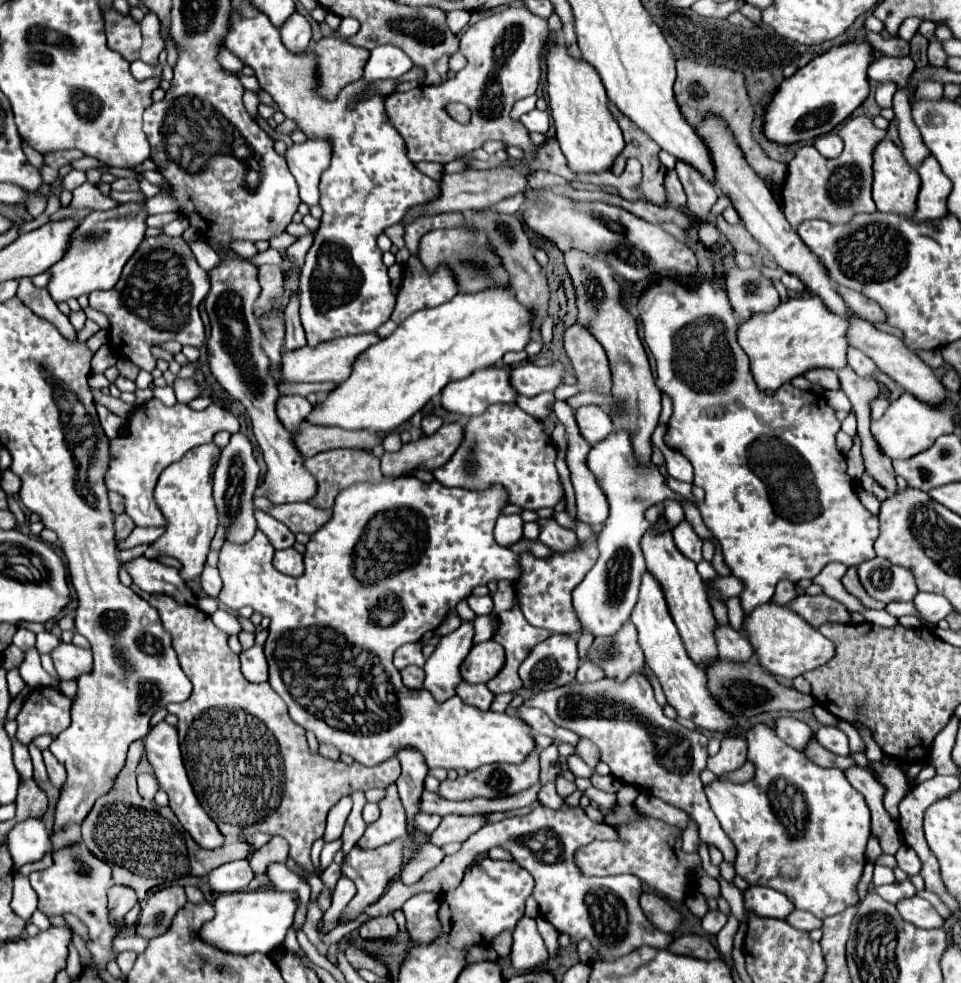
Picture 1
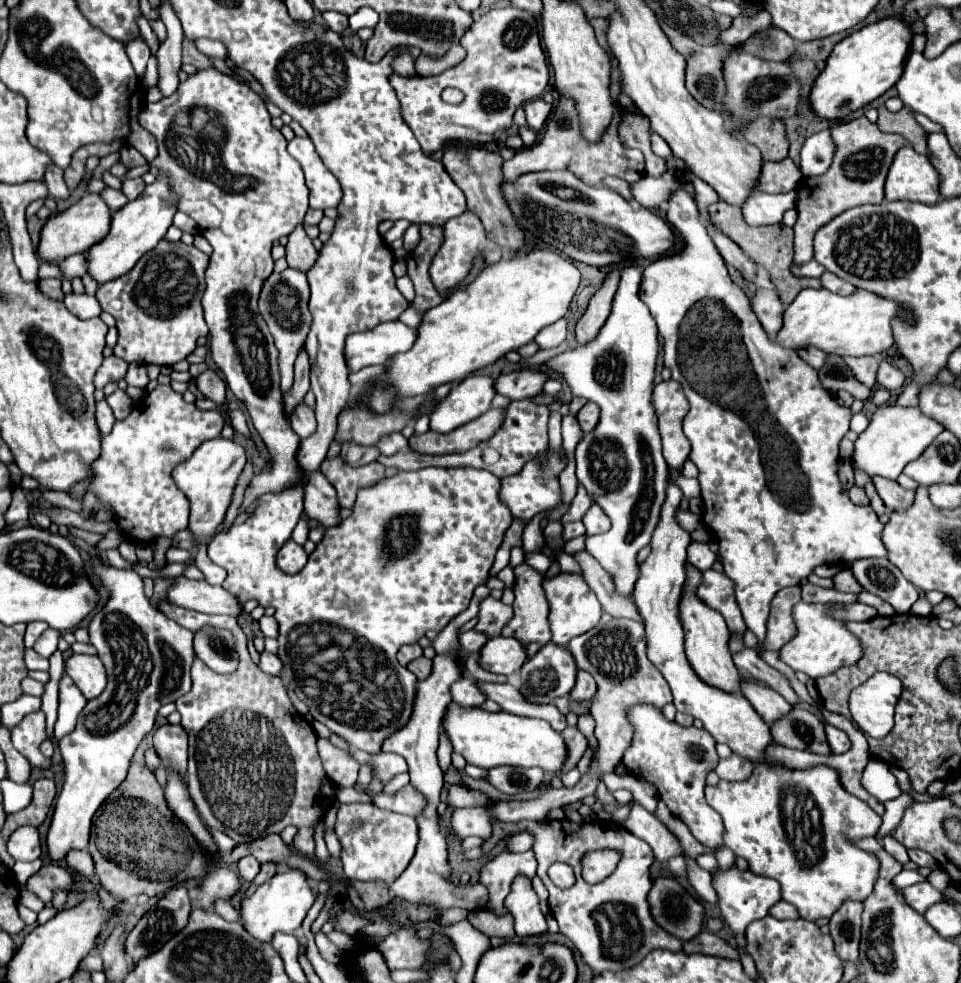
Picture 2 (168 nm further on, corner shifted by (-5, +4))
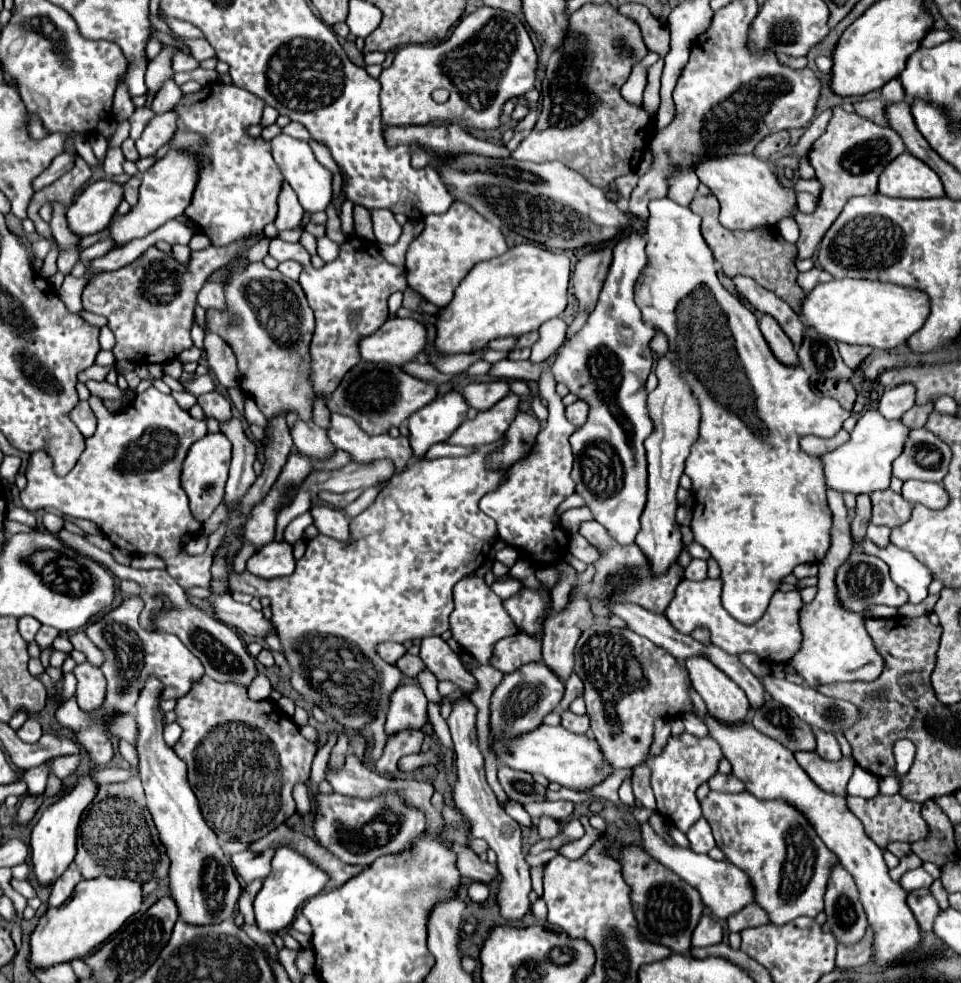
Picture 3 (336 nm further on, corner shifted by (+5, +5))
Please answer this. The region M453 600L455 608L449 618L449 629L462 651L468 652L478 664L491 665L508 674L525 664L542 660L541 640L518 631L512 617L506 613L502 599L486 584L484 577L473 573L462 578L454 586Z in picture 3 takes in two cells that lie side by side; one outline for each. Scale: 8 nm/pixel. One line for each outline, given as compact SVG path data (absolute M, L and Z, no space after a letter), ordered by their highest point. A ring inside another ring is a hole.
M473 573L455 584L453 600L455 608L449 618L449 629L452 630L453 639L462 646L462 651L468 652L478 664L491 665L496 642L519 634L512 617L506 613L502 599L486 584L484 577Z
M519 632L496 642L491 666L508 674L525 664L542 660L542 642Z

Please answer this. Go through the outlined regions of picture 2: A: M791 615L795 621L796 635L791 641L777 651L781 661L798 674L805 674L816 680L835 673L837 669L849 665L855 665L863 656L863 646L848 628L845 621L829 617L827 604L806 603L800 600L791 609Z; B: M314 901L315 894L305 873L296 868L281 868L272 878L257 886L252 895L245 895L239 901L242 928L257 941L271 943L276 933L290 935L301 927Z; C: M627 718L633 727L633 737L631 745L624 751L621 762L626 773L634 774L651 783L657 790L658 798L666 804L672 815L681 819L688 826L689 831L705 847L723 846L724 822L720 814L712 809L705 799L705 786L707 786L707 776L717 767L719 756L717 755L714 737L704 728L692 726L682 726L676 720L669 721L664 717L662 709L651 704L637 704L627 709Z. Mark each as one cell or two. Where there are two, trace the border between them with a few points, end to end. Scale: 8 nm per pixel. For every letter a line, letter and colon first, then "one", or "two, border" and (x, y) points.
A: one
B: one
C: one

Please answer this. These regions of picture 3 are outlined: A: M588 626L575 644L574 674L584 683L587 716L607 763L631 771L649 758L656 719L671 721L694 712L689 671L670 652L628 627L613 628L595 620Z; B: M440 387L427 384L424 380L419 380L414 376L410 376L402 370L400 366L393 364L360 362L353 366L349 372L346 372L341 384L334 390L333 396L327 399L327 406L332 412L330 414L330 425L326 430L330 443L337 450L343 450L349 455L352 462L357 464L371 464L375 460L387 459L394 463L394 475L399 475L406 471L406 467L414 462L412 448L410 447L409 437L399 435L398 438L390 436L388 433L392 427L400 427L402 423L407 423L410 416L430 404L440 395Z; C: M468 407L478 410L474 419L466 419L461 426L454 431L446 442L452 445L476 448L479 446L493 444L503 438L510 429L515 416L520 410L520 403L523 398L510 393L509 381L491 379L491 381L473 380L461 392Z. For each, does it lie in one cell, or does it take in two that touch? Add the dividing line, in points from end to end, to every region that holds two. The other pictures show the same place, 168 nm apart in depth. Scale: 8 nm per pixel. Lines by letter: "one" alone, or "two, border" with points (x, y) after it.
A: one
B: two, border (332, 412), (348, 415), (367, 433), (387, 433)
C: two, border (510, 393), (494, 404), (478, 413)

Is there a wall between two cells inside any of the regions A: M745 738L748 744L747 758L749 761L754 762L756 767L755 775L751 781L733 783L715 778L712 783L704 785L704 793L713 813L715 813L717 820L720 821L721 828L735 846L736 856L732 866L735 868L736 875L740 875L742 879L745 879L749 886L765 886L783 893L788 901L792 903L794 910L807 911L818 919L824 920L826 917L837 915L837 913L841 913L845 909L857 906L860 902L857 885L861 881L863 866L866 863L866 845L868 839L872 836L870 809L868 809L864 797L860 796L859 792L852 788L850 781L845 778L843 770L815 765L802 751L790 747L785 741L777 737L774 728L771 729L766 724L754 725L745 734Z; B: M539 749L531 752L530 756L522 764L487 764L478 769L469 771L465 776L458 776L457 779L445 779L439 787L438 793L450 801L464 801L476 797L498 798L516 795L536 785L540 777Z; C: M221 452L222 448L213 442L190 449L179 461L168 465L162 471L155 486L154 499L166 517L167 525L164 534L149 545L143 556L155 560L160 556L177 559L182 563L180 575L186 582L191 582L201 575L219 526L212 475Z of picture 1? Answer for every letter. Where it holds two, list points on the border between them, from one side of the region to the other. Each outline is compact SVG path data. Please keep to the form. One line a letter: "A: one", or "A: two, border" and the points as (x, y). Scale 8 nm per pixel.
A: one
B: one
C: one

